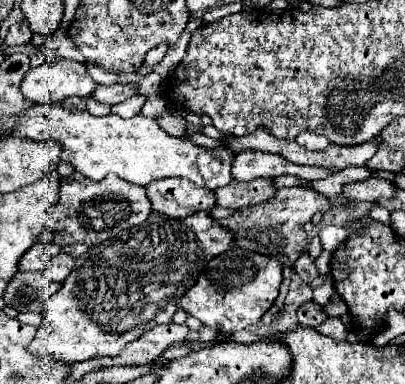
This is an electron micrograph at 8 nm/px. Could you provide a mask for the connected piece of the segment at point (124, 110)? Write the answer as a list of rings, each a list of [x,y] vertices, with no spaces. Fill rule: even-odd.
[[[135,95],[132,98],[112,106],[111,112],[122,118],[132,118],[140,113],[147,98],[145,96]]]

